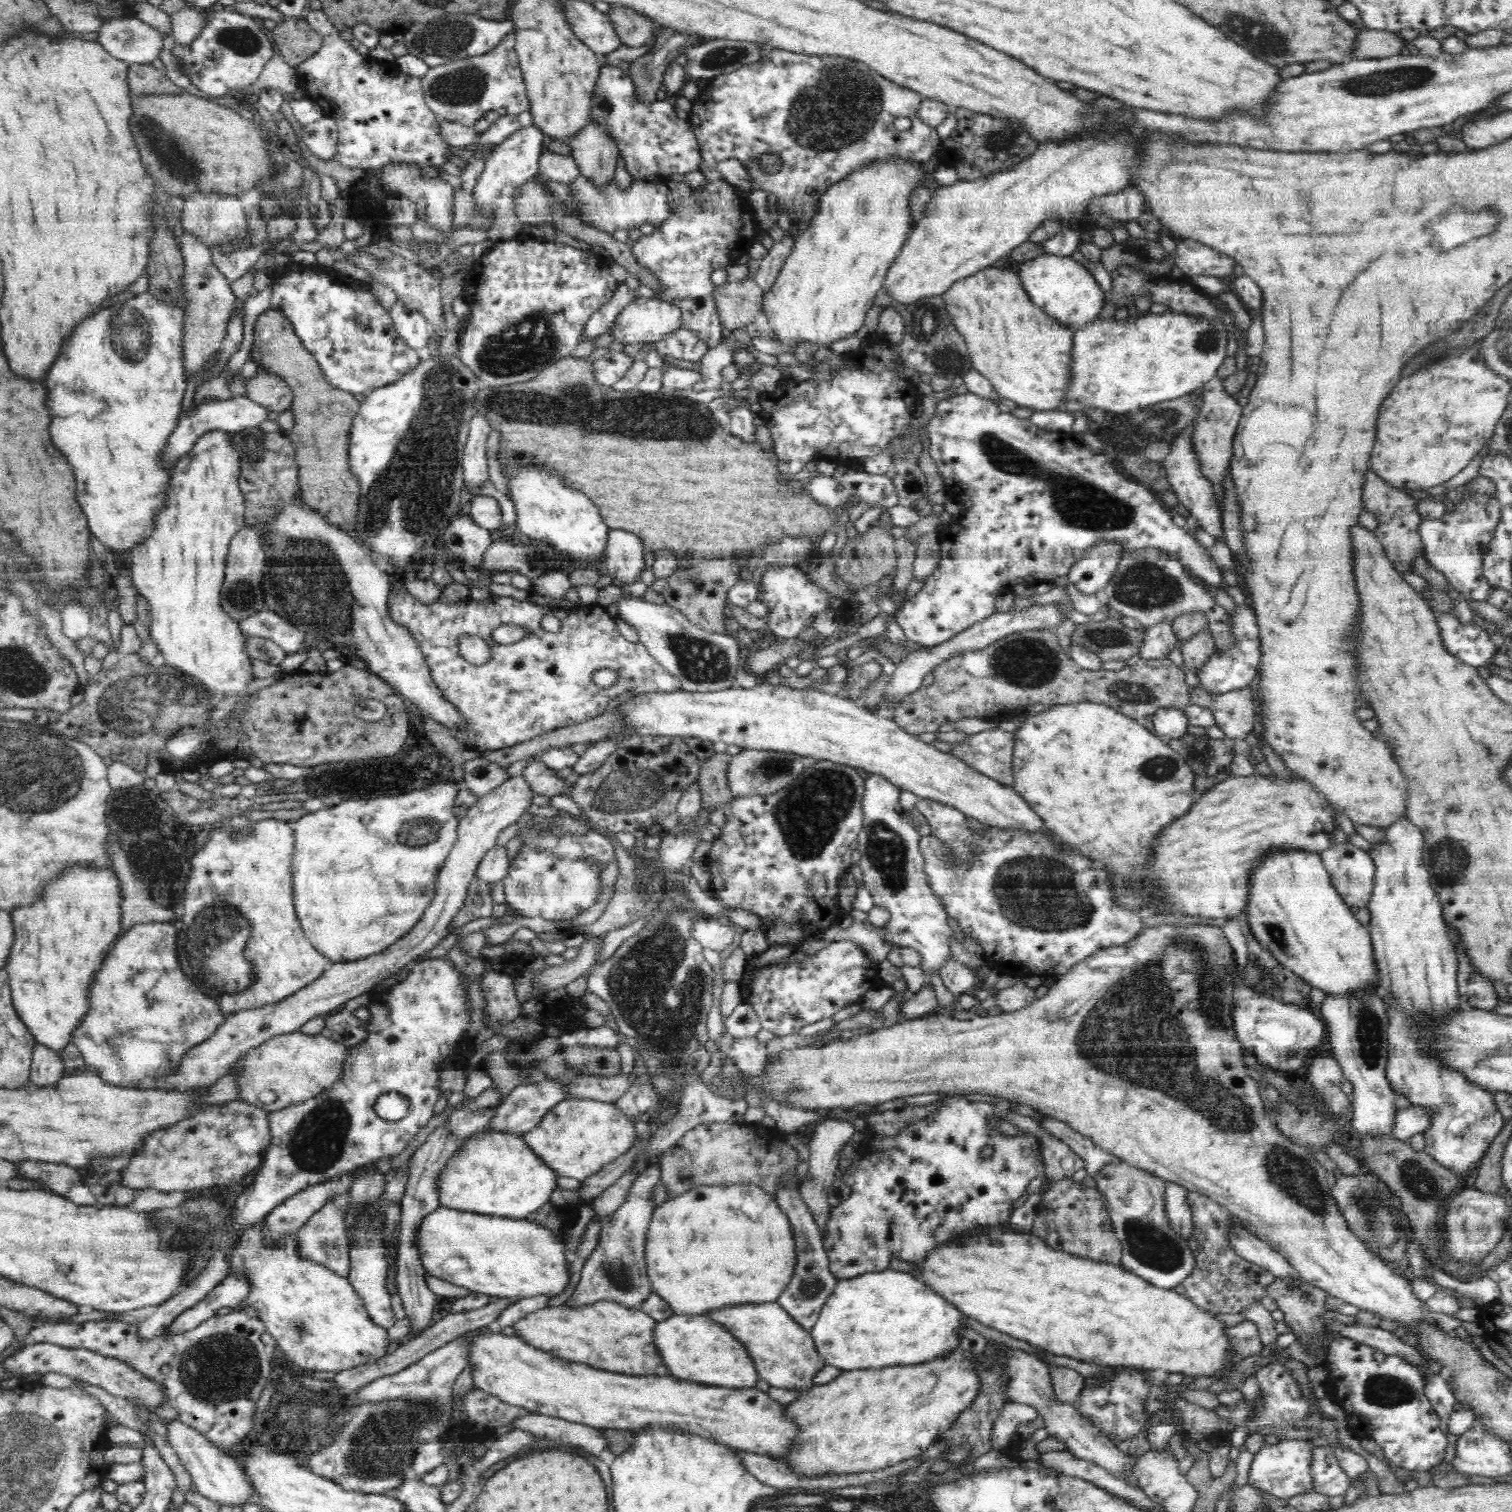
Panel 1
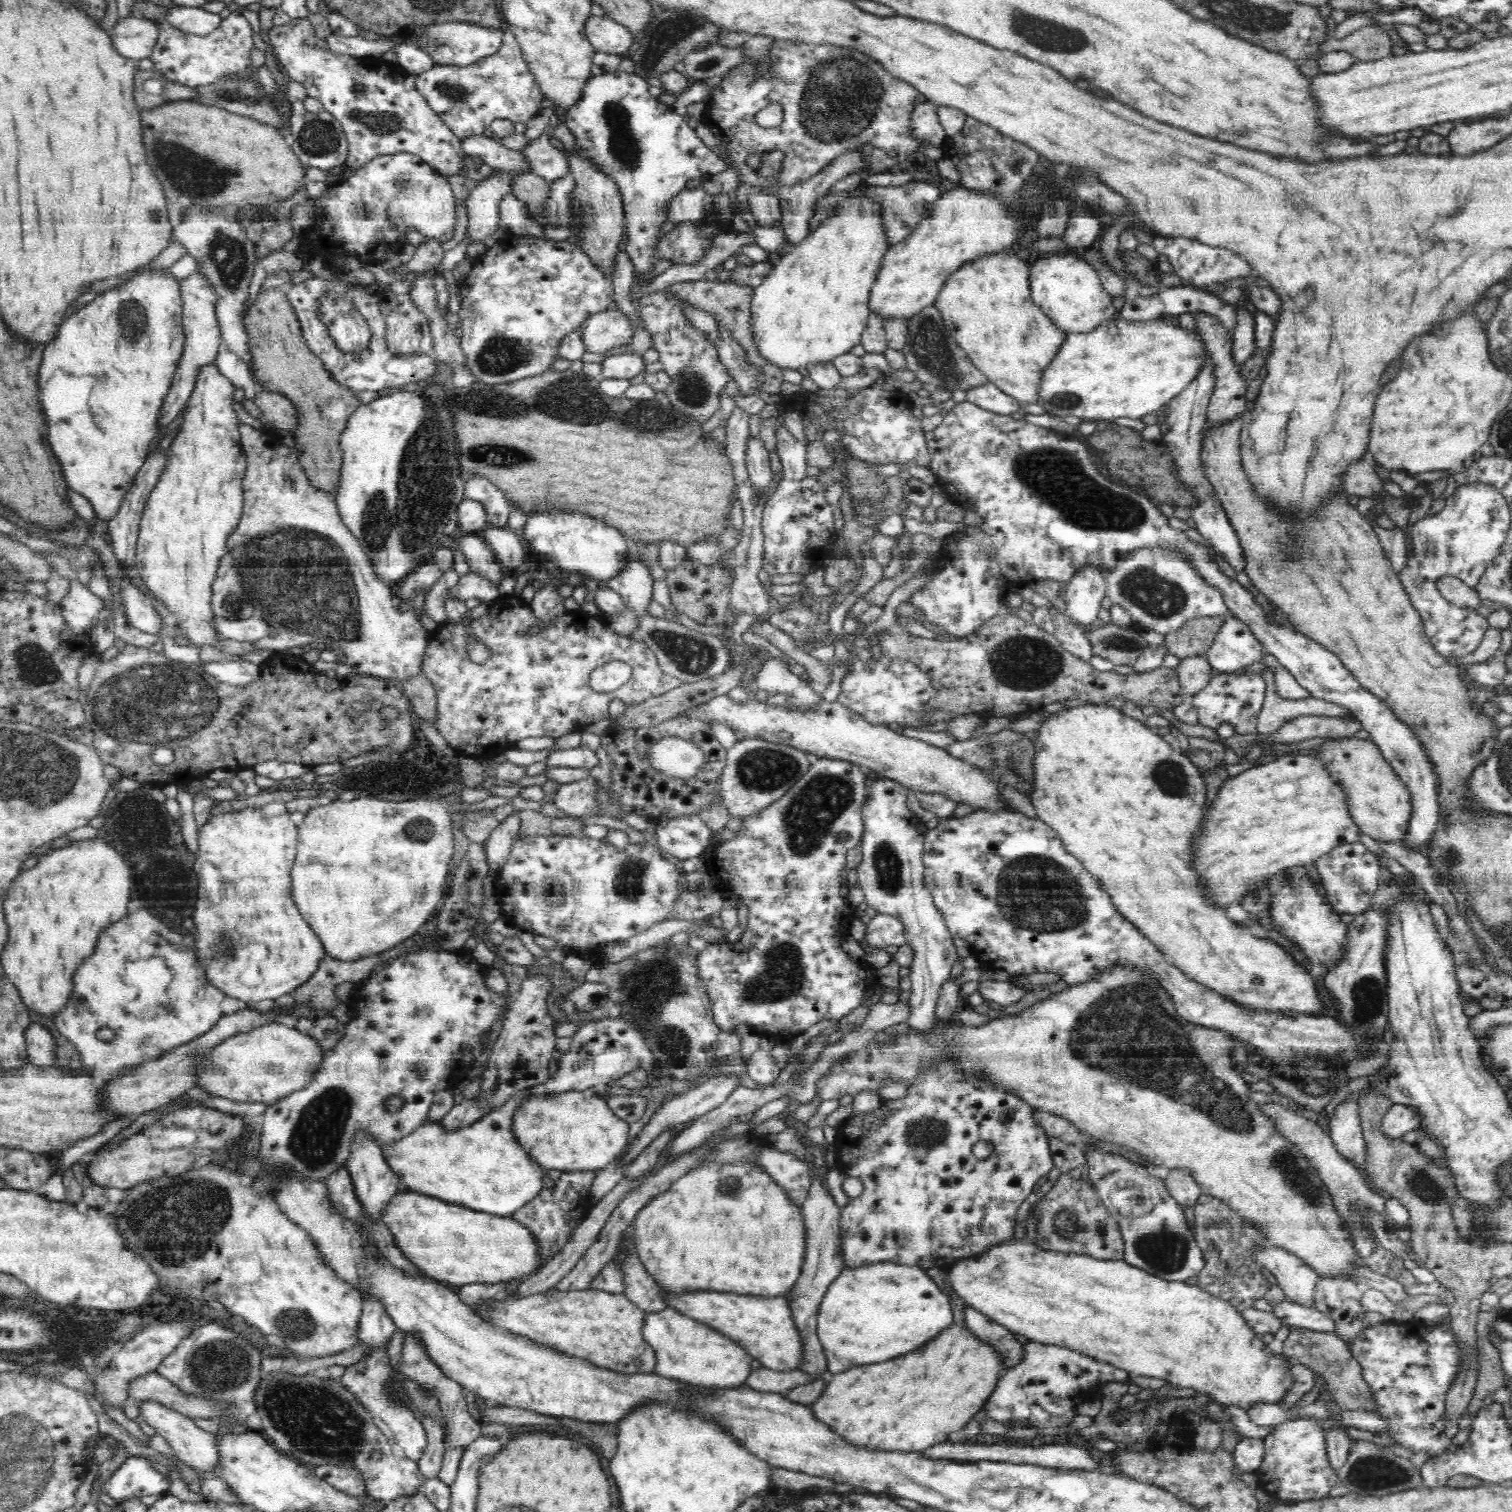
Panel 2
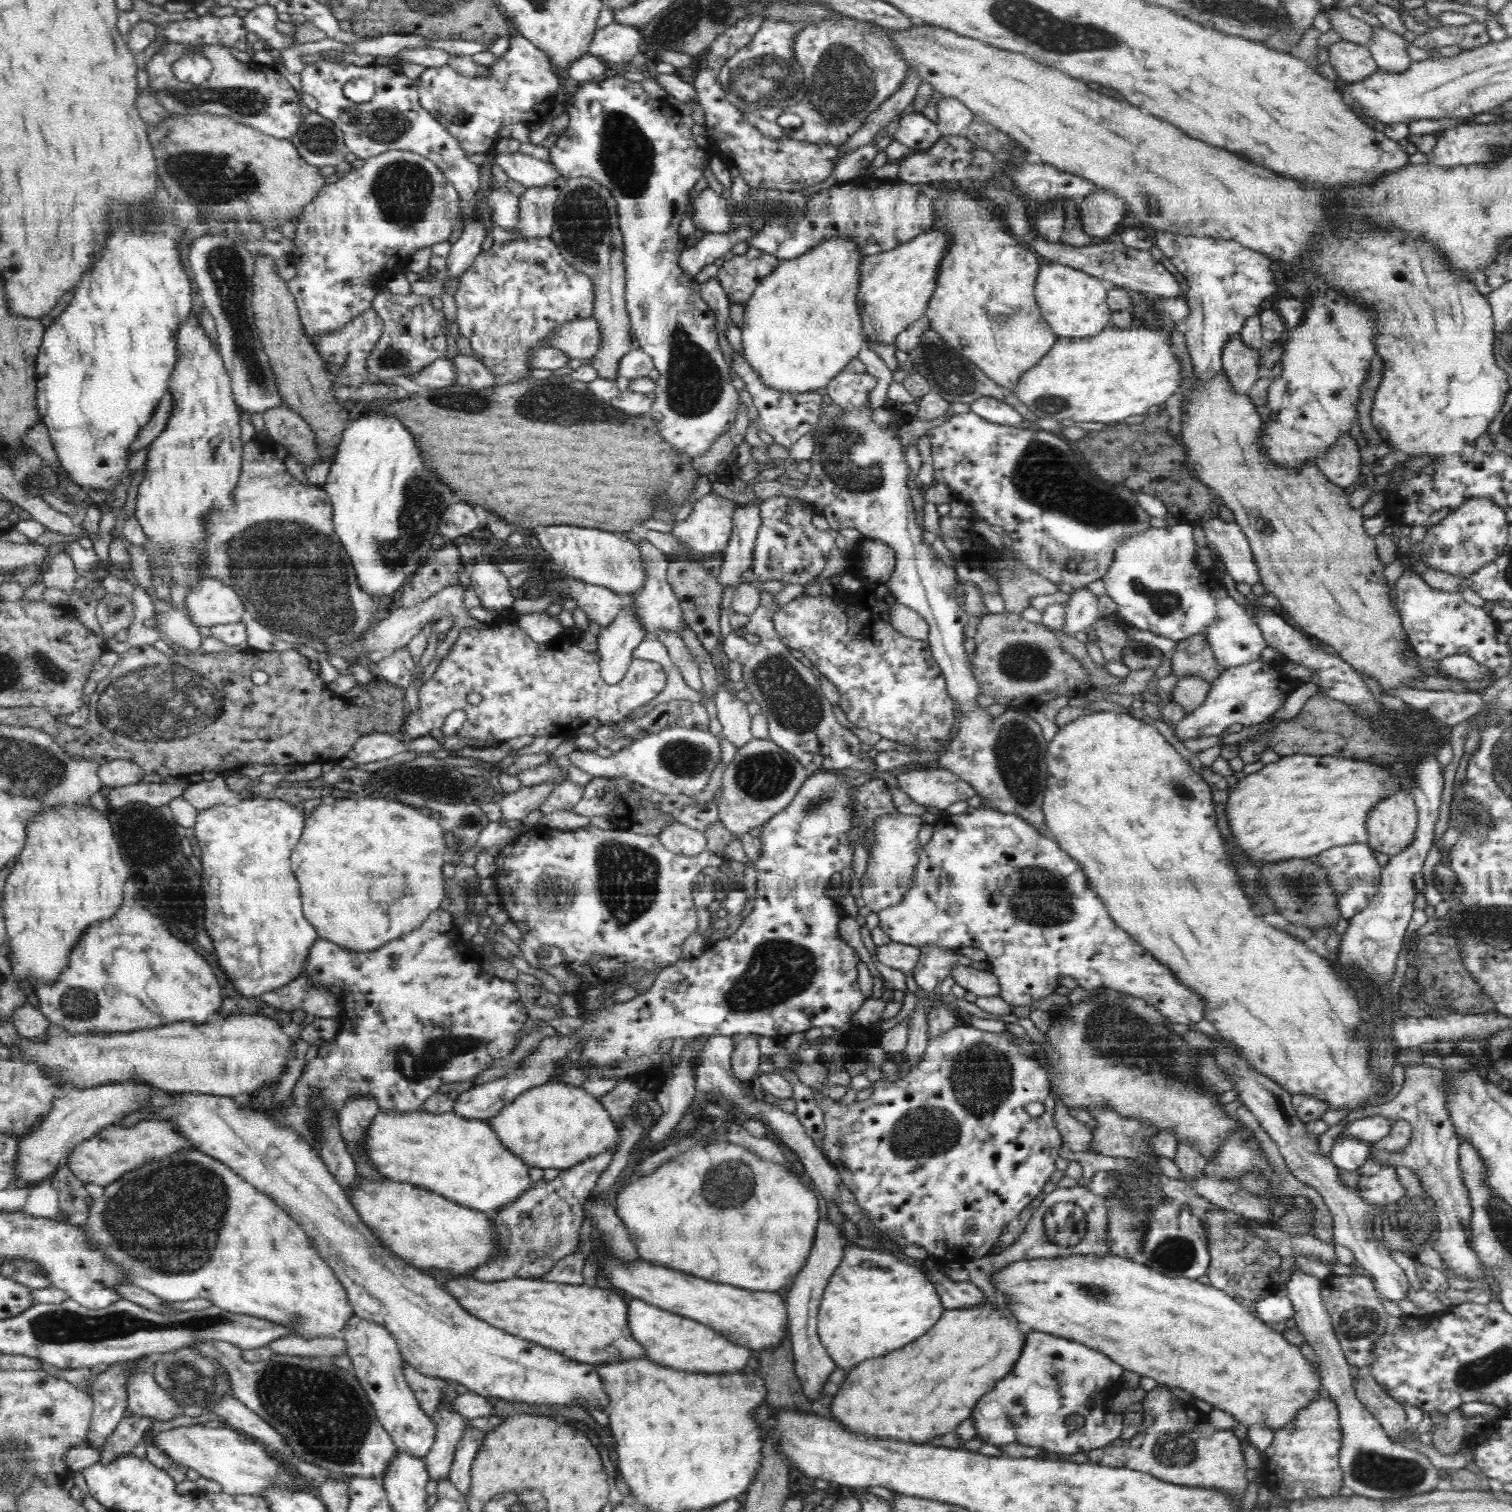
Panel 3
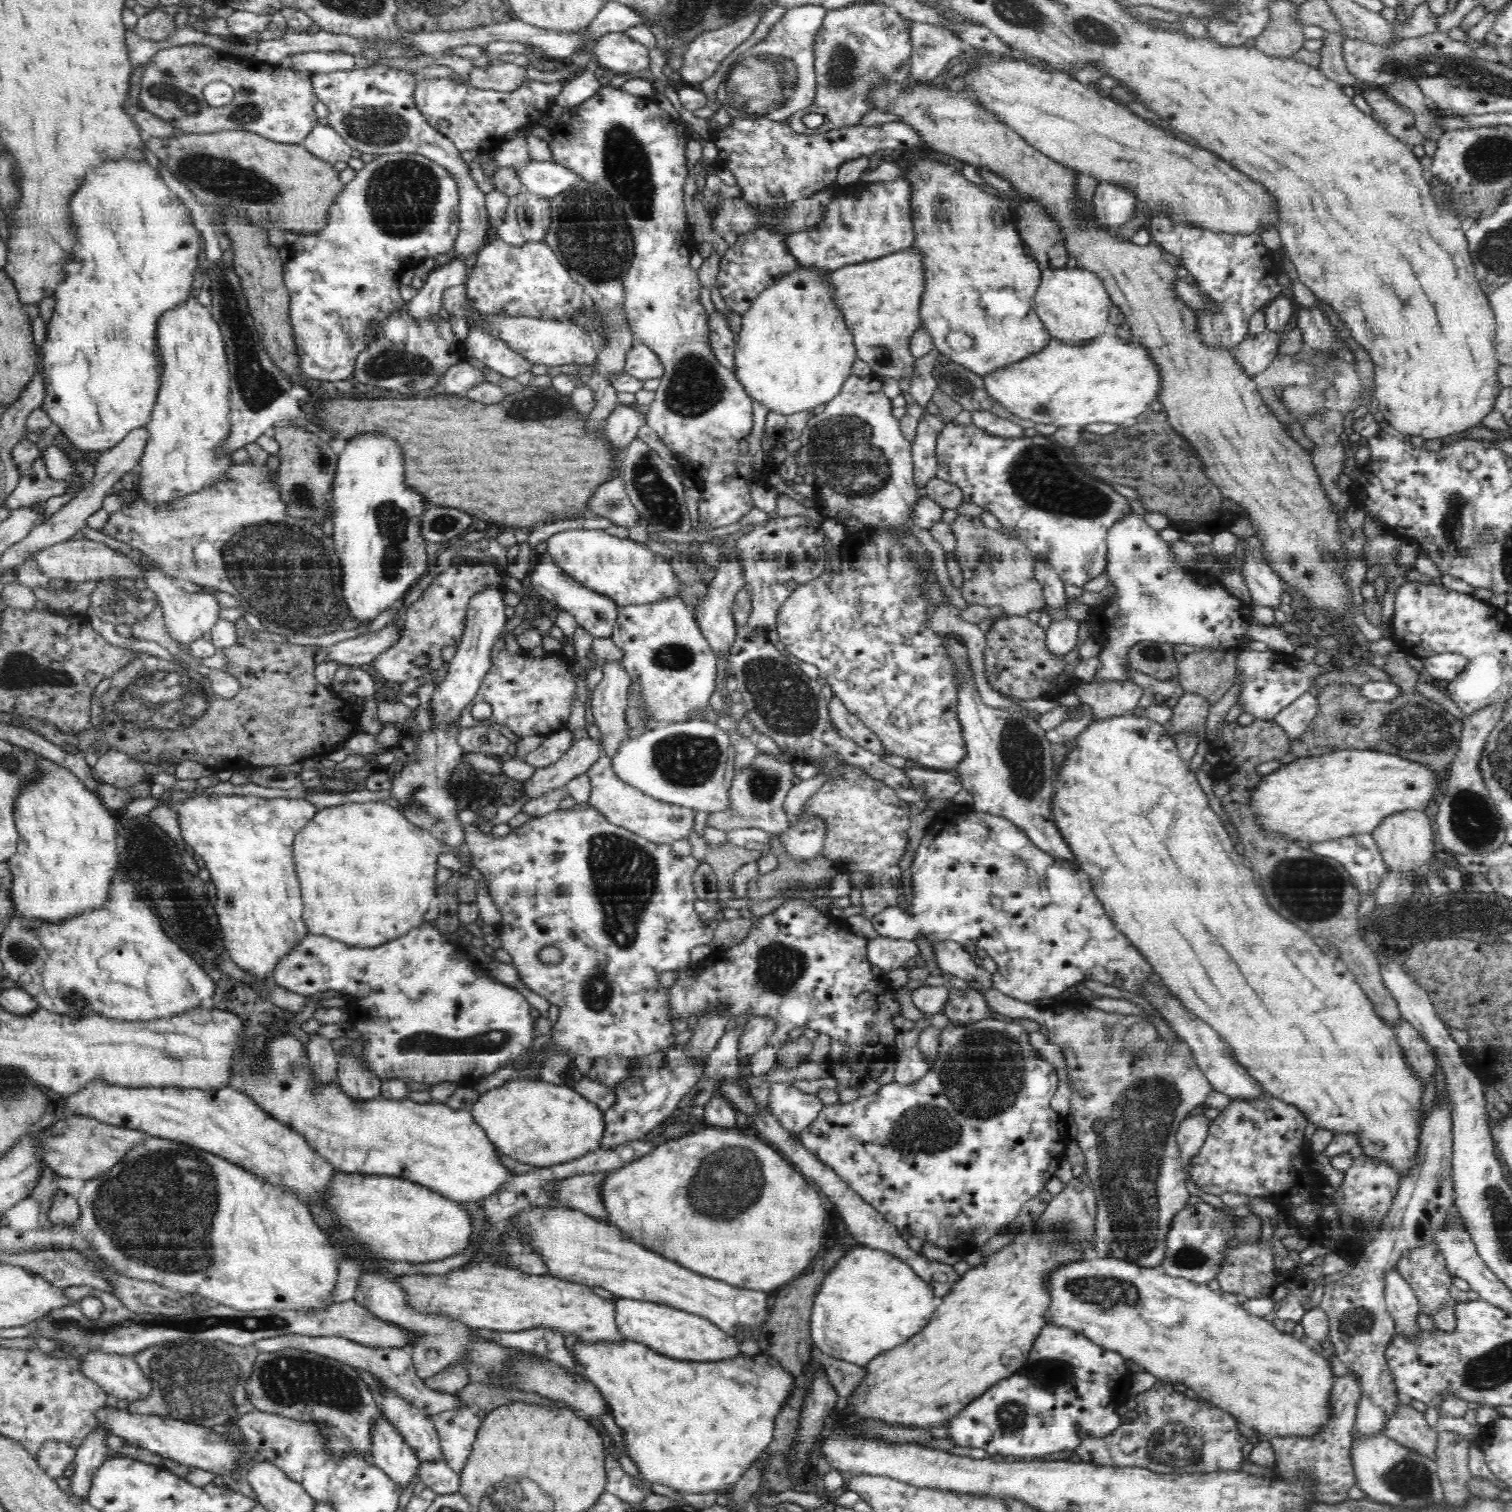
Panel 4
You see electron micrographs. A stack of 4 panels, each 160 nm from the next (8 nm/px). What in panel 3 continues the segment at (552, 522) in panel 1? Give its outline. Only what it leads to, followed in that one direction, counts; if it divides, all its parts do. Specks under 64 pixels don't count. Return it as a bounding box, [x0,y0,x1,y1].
[535,525,647,596]

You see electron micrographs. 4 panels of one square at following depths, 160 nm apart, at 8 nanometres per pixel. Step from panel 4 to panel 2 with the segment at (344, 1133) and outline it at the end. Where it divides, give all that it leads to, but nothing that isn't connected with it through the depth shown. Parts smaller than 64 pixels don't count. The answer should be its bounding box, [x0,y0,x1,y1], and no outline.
[382,1087,544,1216]

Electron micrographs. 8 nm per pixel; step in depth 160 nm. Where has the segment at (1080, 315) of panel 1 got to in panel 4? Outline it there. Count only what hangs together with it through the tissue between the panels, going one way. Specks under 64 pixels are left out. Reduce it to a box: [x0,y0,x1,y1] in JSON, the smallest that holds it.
[1033,264,1113,345]

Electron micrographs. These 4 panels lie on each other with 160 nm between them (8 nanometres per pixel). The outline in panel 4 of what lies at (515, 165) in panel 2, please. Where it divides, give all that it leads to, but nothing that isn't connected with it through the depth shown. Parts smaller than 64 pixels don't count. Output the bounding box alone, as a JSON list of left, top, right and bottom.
[517,160,581,199]

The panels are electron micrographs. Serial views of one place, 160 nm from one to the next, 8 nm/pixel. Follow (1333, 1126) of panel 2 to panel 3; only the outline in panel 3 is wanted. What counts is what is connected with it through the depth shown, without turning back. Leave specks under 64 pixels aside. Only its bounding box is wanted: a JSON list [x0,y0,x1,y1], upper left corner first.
[1329,1132,1371,1172]

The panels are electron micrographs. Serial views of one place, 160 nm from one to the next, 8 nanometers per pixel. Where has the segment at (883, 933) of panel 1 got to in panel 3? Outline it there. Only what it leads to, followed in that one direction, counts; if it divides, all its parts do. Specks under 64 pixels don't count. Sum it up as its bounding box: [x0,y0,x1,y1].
[878,806,1204,1025]

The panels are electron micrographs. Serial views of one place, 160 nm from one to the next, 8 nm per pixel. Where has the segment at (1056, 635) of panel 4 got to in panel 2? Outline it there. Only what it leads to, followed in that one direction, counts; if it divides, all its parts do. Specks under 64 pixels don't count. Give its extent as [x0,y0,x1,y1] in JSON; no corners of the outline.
[1062,566,1105,625]

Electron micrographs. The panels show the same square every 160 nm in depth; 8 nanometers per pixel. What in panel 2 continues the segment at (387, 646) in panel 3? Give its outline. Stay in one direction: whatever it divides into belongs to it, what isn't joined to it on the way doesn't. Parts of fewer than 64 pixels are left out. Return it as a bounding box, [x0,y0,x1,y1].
[445,573,500,604]

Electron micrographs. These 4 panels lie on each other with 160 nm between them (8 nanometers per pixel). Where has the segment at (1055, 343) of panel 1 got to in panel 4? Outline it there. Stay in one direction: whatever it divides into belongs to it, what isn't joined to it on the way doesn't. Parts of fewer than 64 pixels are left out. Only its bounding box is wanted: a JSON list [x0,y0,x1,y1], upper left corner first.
[906,160,1051,375]

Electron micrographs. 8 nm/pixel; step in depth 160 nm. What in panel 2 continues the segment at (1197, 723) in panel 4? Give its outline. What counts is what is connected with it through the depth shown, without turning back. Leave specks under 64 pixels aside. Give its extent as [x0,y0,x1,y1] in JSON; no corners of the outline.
[1175,655,1213,697]

